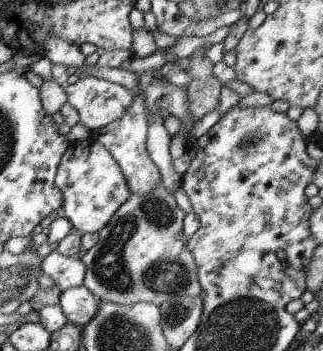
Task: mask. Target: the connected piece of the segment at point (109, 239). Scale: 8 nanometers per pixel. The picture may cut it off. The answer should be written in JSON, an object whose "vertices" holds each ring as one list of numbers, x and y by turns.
{"vertices":[[161,181,145,194,128,194,127,200,113,212,109,222,98,232,98,240,80,259,85,264,83,286,101,302,115,302,129,306,135,302,181,302,181,298,193,298,201,293,197,282,197,268,192,254,187,250,187,239,181,233,184,213,164,188]]}

